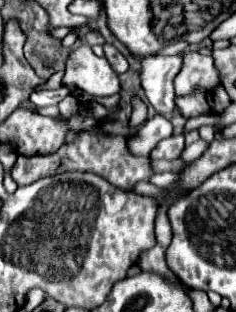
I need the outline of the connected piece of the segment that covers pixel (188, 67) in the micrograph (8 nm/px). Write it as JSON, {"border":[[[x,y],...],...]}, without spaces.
{"border":[[[186,52],[182,70],[174,80],[176,94],[184,96],[194,90],[194,86],[202,86],[206,90],[212,90],[220,82],[218,70],[214,68],[212,56],[204,56],[198,52]]]}

